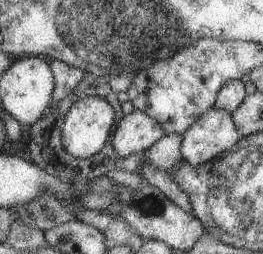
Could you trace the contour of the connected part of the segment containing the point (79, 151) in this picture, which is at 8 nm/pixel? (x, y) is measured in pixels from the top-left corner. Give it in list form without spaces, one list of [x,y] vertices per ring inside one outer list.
[[[80,98],[64,117],[64,148],[78,158],[98,154],[112,136],[115,120],[115,110],[104,98]]]

